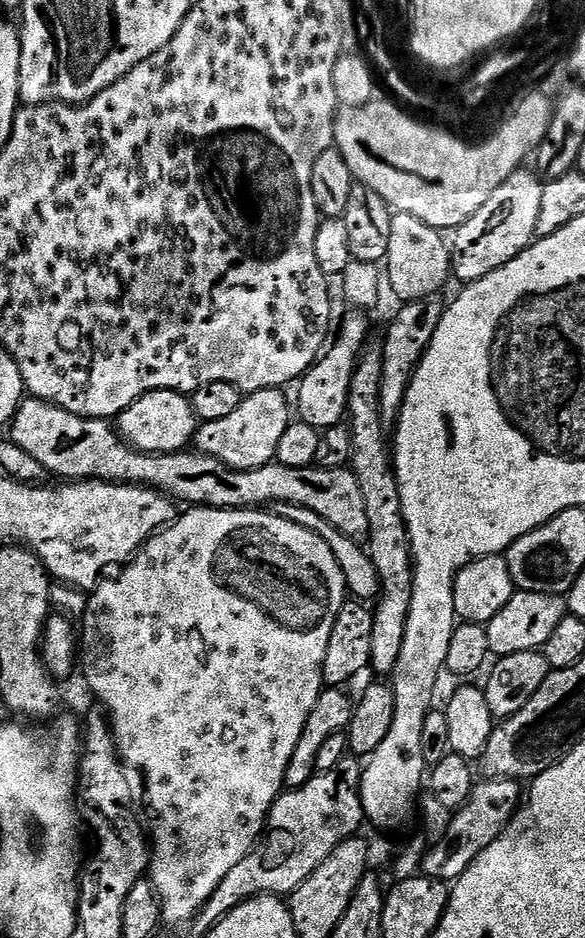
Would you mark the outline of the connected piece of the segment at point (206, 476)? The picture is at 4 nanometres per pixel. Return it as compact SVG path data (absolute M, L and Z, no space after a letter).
M26 398L22 402L22 406L18 410L18 414L14 417L10 425L10 440L20 446L22 450L26 450L27 454L36 458L42 464L48 474L52 476L64 476L60 478L67 478L72 482L79 482L81 480L107 480L109 482L123 482L126 484L138 484L156 489L158 492L163 492L165 496L171 498L173 501L179 502L184 506L203 506L206 508L246 508L249 510L255 509L257 506L267 506L269 504L277 504L278 502L294 502L298 506L310 506L310 510L315 510L317 514L322 514L322 518L326 518L326 522L330 522L333 526L338 526L338 530L342 530L342 534L353 536L355 540L363 541L368 535L368 522L366 520L366 502L362 502L362 490L358 487L358 478L347 467L343 468L321 468L313 466L310 468L295 468L294 466L286 466L279 462L273 462L255 468L247 472L246 470L234 470L230 466L226 466L222 462L218 462L218 458L210 458L202 455L201 452L195 450L185 450L182 452L165 452L157 454L155 452L139 452L137 448L132 447L115 427L112 428L107 419L95 420L92 416L79 416L78 414L70 414L70 410L62 410L58 406L54 406L45 400L38 400L35 398Z

